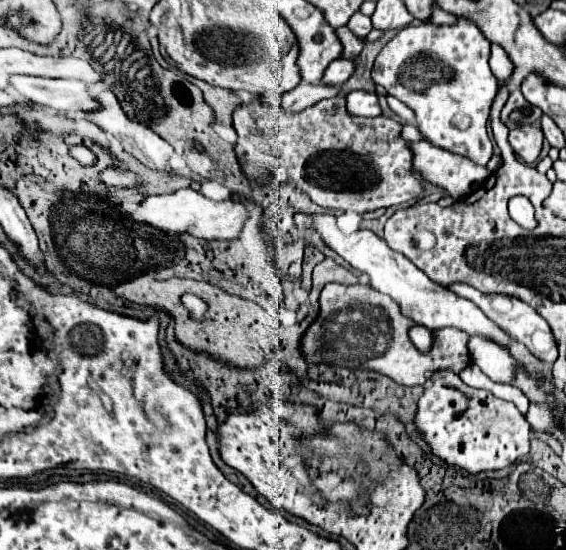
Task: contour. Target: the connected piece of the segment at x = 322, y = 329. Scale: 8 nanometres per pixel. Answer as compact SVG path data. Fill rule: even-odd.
M328 283L320 293L318 303L320 303L320 311L316 319L308 325L306 333L300 337L300 355L306 359L306 363L314 363L314 365L324 363L324 365L336 365L336 367L346 367L346 369L370 369L370 371L378 371L394 379L394 383L398 385L424 385L430 373L436 369L448 367L454 373L460 373L462 369L470 365L470 353L466 351L466 343L468 343L466 333L458 329L440 329L436 333L432 351L420 353L418 349L414 349L414 345L408 339L408 327L412 327L414 321L404 317L398 305L390 297L374 291L370 285Z

